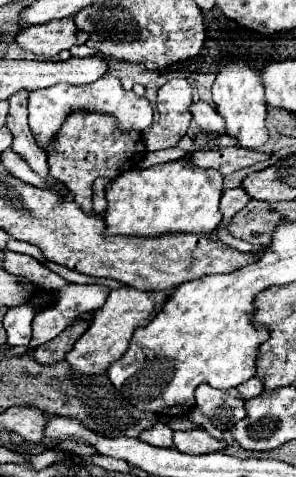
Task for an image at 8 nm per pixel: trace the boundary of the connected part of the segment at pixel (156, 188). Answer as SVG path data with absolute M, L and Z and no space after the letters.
M186 159L154 165L140 171L128 171L106 187L108 207L102 213L106 223L104 235L160 237L168 233L212 233L222 213L218 209L222 197L222 175L214 169L200 169Z

